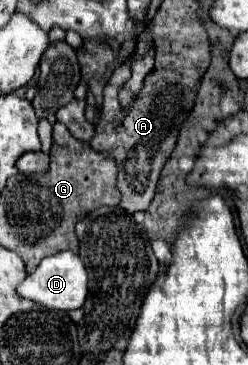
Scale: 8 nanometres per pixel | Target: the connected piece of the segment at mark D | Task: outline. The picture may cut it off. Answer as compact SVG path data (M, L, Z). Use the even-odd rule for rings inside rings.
M60 252L54 256L48 256L40 262L40 266L32 272L28 272L26 280L20 284L18 294L22 294L28 300L34 300L50 310L76 310L82 308L88 296L88 270L82 262L82 258L74 252Z

